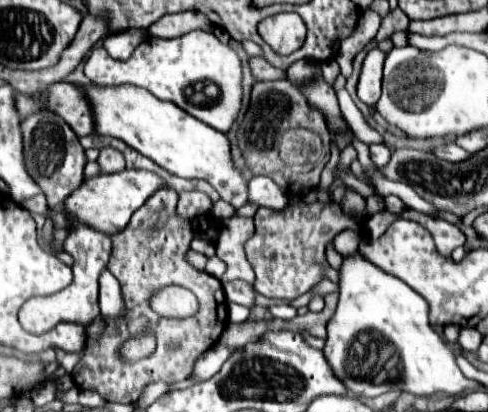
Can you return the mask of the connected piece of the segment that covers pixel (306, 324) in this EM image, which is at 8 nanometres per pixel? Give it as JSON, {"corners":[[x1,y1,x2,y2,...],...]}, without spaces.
{"corners":[[331,292,325,296,325,308,319,314,305,314,305,316,295,316,291,320,279,320,279,318,271,318,267,324,267,330,293,330,293,332,301,332,307,330,311,336,317,338,325,338,327,336,327,322,333,316,335,308,337,308,337,292]]}

